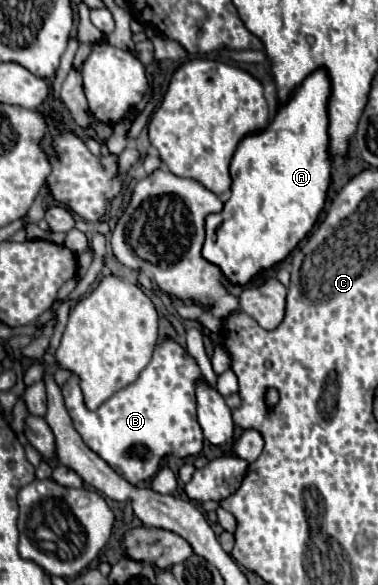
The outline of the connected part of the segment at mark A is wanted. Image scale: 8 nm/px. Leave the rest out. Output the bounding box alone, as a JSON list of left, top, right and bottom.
[203,69,331,285]

